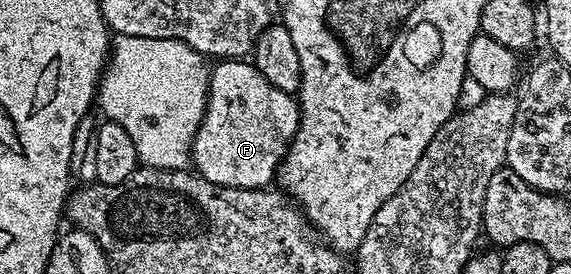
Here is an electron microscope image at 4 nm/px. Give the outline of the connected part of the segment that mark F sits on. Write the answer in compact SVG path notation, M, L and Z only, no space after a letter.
M245 59L218 60L209 74L205 117L193 140L192 168L216 185L264 189L276 178L300 118L294 94L271 87L256 65Z

